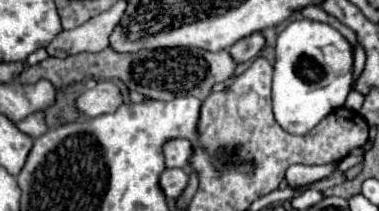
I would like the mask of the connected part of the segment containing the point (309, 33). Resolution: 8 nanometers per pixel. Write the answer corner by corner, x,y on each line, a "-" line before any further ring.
307,19
291,21
277,37
275,47
275,73
273,73
273,113
275,121
293,135
309,133
325,115
343,107
353,85
353,71
339,71
329,75
325,71
323,49
333,45
335,49
347,53
343,63
351,65
353,47
351,43
327,23
307,23

